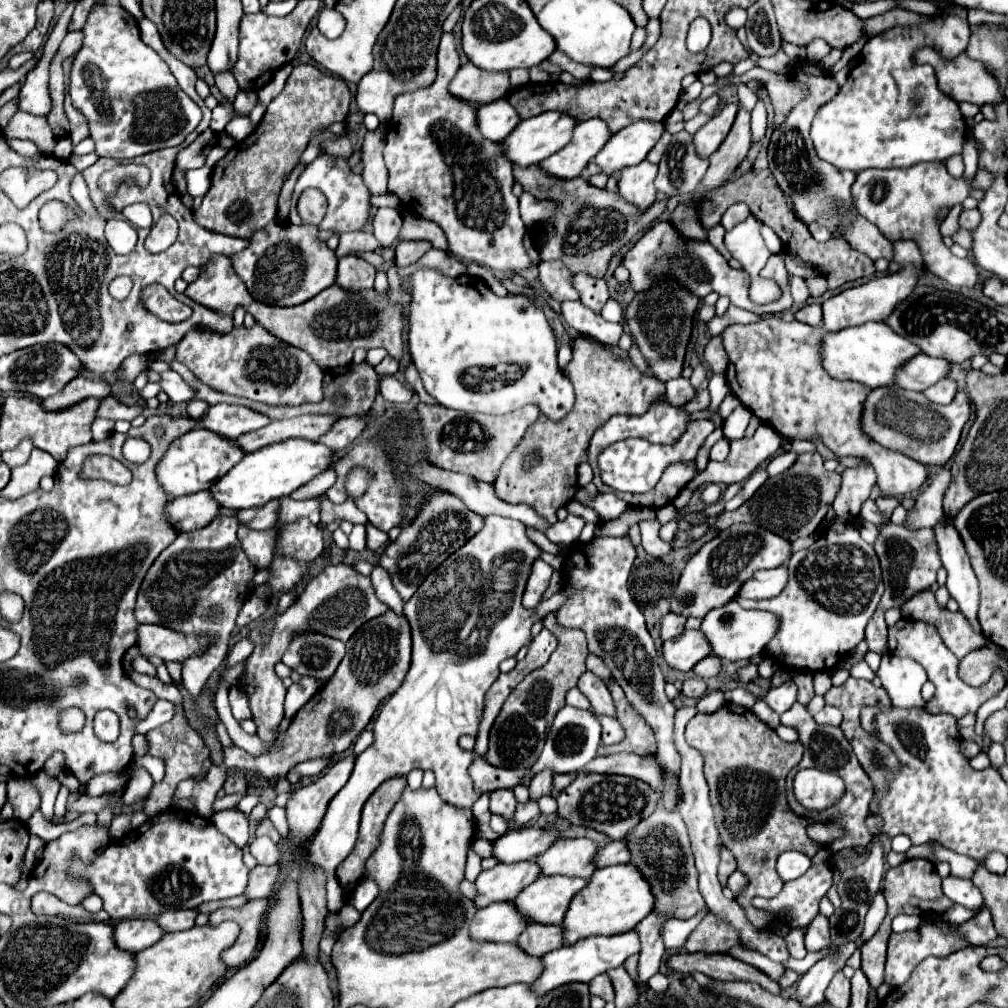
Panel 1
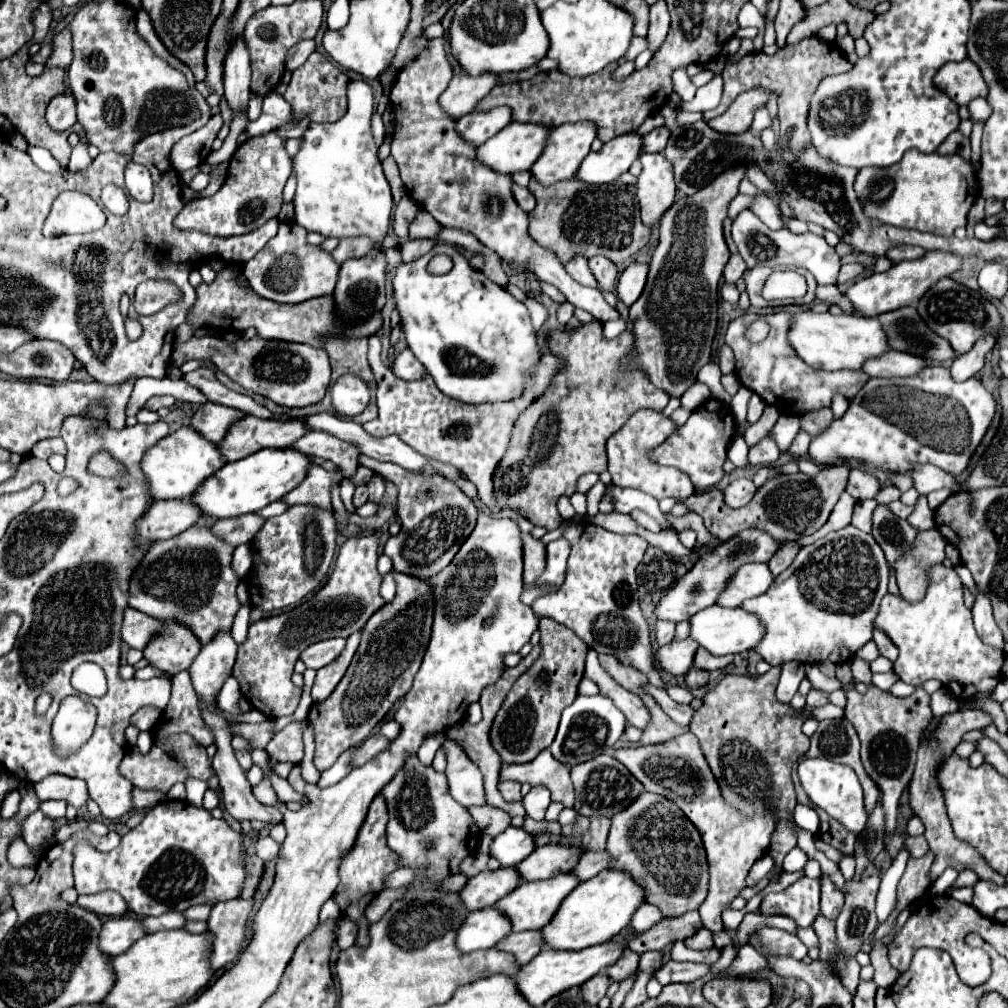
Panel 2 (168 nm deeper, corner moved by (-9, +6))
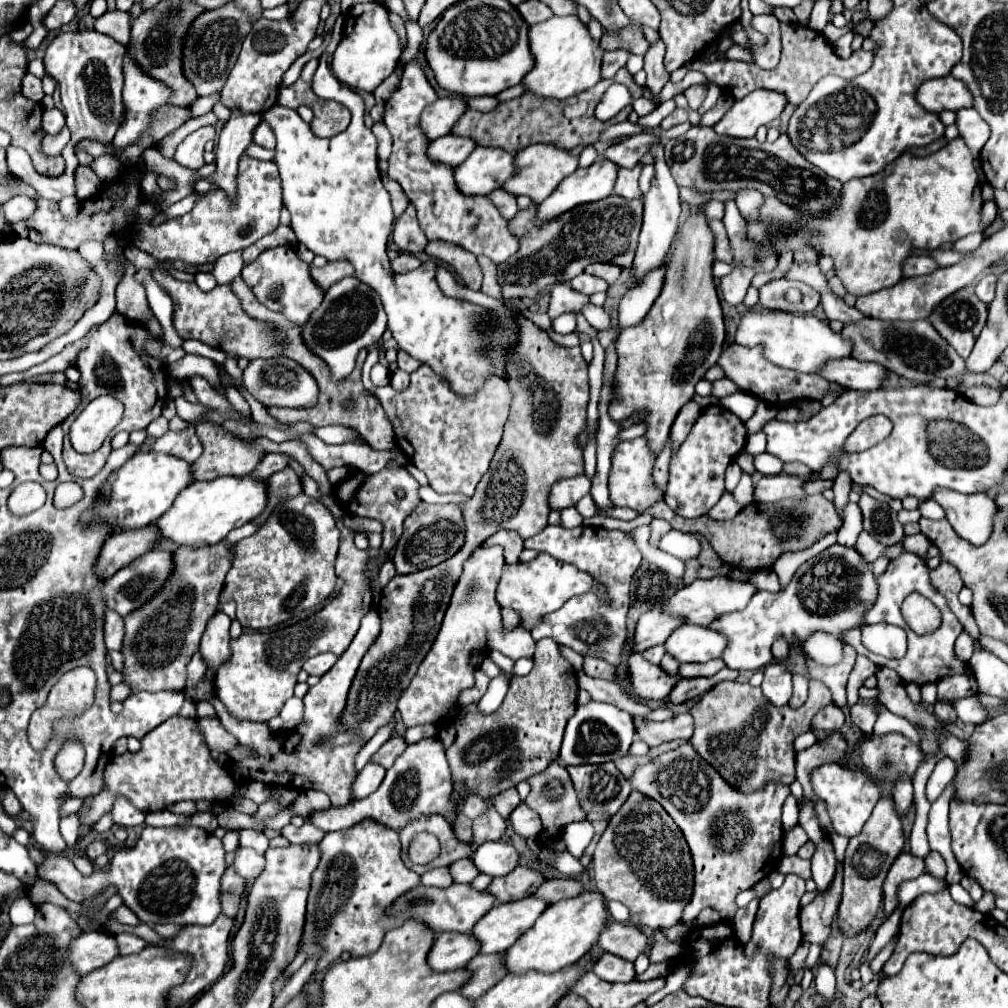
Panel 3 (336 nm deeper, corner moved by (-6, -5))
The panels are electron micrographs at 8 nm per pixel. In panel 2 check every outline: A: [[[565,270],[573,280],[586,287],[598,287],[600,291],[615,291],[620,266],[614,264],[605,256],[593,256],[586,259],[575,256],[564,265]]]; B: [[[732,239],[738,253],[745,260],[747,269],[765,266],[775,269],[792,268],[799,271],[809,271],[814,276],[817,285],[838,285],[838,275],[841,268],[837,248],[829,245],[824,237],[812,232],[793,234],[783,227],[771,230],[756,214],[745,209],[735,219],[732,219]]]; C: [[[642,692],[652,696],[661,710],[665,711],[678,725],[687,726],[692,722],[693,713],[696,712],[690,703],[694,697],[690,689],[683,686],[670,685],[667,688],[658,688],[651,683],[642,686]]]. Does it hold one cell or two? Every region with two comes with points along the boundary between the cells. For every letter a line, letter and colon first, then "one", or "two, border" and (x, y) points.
A: two, border (588, 259), (587, 265), (598, 286)
B: one
C: two, border (666, 688), (666, 693), (674, 701), (689, 705)

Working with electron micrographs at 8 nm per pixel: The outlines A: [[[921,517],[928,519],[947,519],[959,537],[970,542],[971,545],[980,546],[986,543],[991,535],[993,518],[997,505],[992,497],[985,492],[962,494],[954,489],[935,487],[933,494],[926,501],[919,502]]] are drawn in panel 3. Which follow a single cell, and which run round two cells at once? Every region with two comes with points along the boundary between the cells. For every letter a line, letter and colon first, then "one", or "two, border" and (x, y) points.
A: two, border (929, 498), (939, 504), (945, 517)

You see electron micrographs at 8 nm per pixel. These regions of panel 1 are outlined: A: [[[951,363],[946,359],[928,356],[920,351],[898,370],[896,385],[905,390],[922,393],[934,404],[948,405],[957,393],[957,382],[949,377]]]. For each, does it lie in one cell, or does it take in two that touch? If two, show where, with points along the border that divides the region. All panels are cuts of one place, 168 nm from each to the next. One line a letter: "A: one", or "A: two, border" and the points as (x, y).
A: two, border (948, 377), (945, 376), (921, 392)

